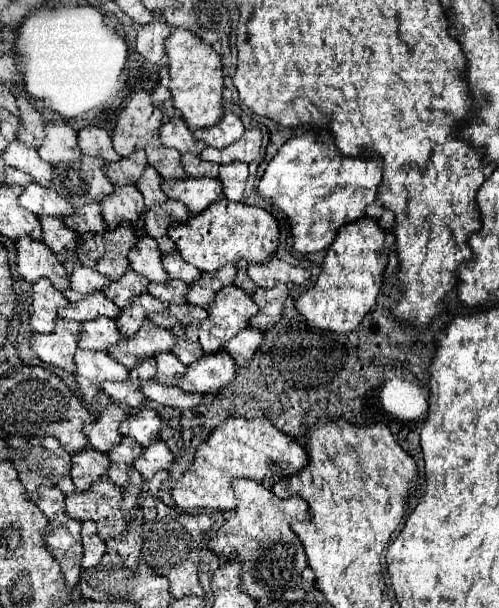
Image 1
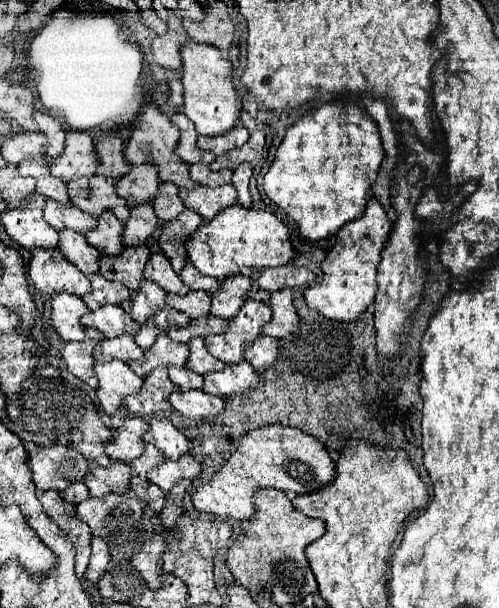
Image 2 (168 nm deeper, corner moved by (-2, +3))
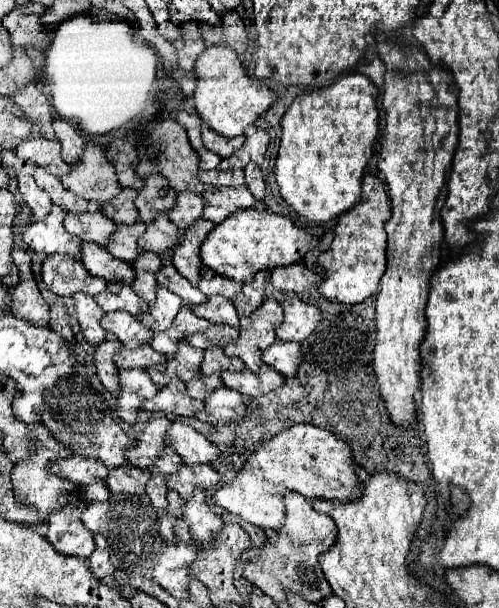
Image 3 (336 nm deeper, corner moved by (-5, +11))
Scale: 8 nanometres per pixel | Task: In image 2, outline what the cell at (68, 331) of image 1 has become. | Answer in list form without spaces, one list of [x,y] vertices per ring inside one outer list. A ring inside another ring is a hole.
[[[85,329],[87,339],[85,341],[67,341],[63,343],[61,357],[67,365],[67,369],[77,375],[83,383],[87,383],[91,389],[97,389],[97,377],[93,371],[93,349],[103,339],[103,333],[95,329]]]

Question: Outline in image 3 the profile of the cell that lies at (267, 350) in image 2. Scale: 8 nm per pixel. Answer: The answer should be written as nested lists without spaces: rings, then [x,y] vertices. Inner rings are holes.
[[[276,339],[268,349],[262,353],[262,361],[282,375],[294,375],[298,367],[298,357],[300,357],[300,345],[292,341],[280,341]]]

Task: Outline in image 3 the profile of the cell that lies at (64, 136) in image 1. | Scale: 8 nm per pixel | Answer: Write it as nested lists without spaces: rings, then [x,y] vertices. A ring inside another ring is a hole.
[[[98,143],[86,145],[84,153],[72,165],[72,171],[62,177],[62,185],[98,205],[106,203],[120,189],[116,171]]]

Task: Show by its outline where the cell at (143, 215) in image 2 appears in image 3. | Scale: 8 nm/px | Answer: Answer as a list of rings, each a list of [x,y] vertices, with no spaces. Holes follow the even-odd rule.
[[[162,213],[146,225],[146,231],[138,239],[138,247],[142,251],[164,253],[166,249],[172,249],[178,243],[178,237],[180,237],[178,227],[168,219],[166,213]]]

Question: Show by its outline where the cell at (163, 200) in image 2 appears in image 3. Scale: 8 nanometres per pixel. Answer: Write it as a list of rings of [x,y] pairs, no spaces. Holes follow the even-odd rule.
[[[182,191],[176,195],[176,205],[168,211],[168,219],[178,225],[178,229],[186,229],[190,221],[202,217],[202,197],[192,191]]]

